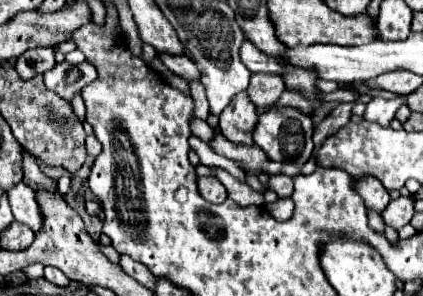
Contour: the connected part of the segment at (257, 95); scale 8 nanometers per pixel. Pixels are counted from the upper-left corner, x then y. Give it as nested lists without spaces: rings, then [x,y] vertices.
[[[254,73],[250,77],[250,85],[246,91],[248,91],[250,101],[256,107],[268,107],[268,105],[274,105],[284,93],[284,81],[278,75]]]

